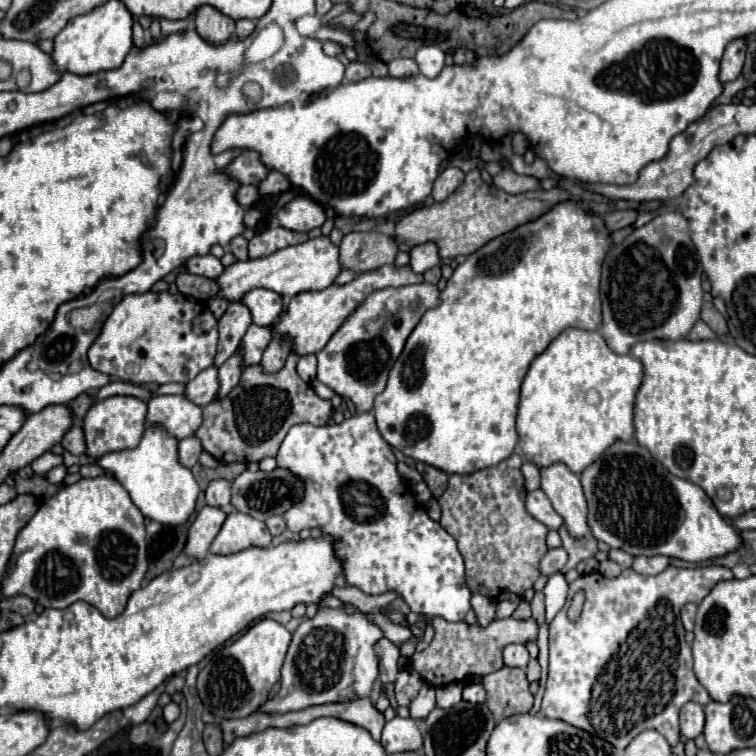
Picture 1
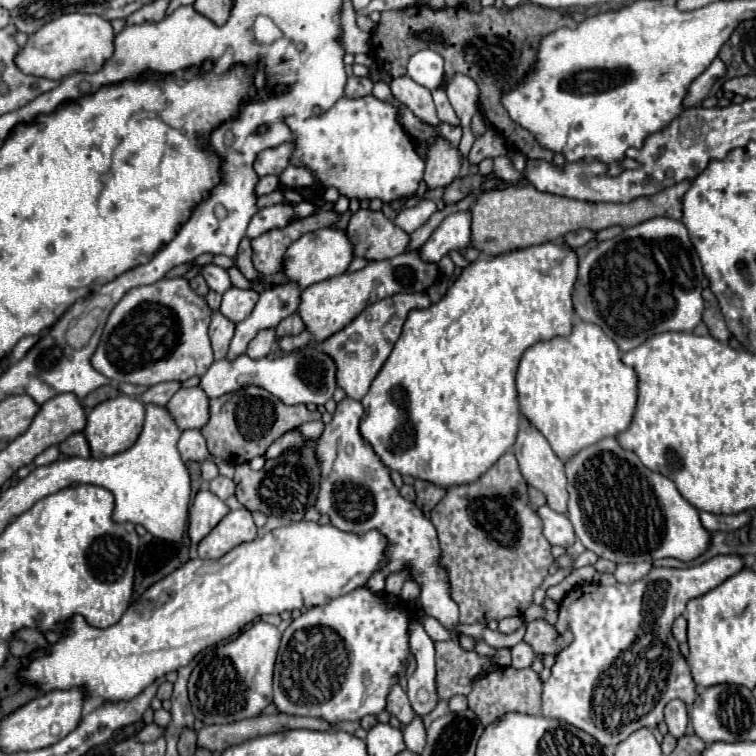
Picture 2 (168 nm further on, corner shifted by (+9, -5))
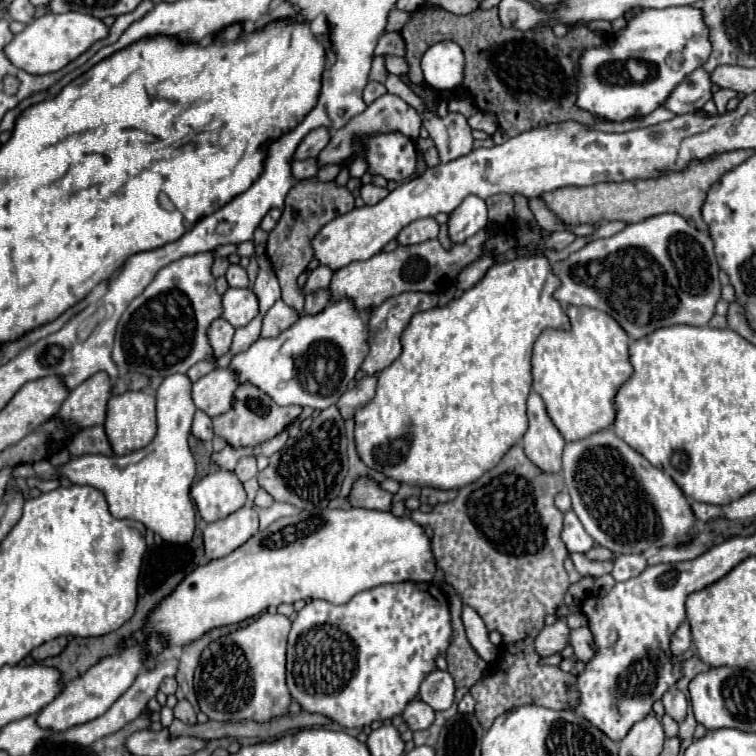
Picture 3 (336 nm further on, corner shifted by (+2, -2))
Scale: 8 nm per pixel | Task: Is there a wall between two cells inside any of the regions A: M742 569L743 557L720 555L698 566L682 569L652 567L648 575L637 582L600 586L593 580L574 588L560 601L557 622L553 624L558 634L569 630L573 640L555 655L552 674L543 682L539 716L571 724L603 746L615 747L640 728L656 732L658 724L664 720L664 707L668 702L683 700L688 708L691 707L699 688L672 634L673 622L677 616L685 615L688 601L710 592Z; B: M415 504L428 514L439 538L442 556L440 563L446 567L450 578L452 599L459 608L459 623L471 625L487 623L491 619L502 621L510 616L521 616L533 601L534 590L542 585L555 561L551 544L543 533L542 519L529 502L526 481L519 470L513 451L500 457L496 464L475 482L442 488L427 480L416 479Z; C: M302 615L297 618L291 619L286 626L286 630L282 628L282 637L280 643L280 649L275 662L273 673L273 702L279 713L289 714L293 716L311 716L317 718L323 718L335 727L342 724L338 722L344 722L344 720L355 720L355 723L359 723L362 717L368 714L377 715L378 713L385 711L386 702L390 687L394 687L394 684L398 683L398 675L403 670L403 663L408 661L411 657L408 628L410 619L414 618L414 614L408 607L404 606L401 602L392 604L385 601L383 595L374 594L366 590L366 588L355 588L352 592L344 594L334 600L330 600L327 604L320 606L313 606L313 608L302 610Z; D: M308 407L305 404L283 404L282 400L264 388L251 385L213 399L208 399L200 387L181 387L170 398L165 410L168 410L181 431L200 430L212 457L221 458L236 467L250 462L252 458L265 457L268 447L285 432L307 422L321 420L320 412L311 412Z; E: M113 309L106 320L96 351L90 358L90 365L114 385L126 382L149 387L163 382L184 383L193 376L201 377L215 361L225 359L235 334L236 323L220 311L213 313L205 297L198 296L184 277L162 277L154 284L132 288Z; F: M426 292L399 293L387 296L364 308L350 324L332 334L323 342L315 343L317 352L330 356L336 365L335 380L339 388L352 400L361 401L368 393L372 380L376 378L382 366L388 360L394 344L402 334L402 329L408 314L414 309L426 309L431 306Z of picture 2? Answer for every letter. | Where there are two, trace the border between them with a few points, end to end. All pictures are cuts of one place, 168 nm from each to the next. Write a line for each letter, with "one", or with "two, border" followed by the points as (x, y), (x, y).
A: one
B: two, border (445, 488), (445, 493), (429, 514)
C: one
D: two, border (209, 399), (208, 418), (200, 429)
E: two, border (213, 313), (209, 321), (208, 337), (212, 356), (215, 360)
F: one

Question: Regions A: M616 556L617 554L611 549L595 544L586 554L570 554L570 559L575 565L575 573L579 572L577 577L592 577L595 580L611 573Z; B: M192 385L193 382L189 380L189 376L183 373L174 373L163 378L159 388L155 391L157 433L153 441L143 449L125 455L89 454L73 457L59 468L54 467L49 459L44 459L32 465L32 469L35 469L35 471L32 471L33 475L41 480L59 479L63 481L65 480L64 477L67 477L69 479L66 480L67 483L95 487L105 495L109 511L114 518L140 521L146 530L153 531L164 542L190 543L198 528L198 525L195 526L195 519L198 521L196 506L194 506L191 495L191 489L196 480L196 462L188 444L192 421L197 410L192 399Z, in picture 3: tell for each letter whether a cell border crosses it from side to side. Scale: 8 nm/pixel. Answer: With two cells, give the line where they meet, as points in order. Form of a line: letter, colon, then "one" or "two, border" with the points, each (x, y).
A: two, border (585, 555), (594, 560), (613, 561)
B: one

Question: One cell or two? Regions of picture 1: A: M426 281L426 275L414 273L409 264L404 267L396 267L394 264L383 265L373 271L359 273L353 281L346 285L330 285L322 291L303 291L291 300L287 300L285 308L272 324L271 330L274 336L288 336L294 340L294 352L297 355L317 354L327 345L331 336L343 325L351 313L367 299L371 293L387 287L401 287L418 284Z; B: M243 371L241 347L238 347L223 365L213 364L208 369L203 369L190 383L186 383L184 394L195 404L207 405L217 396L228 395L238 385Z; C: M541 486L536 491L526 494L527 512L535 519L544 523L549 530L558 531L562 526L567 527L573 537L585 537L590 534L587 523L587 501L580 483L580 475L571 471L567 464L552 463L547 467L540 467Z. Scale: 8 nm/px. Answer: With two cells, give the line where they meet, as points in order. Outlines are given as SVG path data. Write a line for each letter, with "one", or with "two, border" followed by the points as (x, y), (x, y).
A: one
B: two, border (219, 366), (218, 381), (218, 395)
C: two, border (540, 489), (546, 494), (554, 509), (562, 517), (564, 525)

